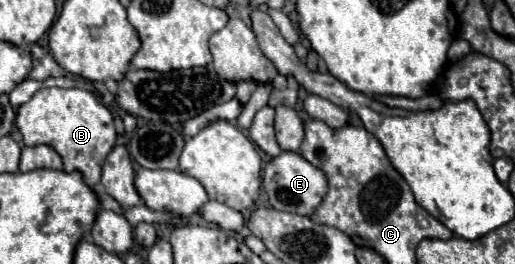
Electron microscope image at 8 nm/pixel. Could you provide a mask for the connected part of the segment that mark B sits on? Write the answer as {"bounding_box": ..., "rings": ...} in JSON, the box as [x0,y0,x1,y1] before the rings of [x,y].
{"bounding_box":[16,88,116,186],"rings":[[[42,88],[26,104],[18,108],[16,126],[22,132],[26,146],[48,144],[52,146],[62,162],[64,172],[80,170],[88,186],[100,182],[100,170],[106,154],[112,150],[116,130],[110,110],[88,90],[82,88]]]}

